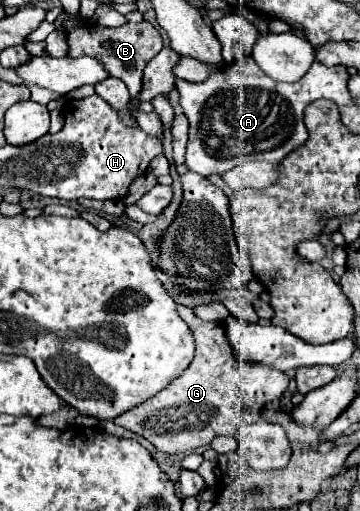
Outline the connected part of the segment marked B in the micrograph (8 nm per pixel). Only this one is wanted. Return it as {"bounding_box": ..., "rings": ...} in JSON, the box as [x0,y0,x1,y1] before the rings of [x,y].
{"bounding_box":[68,19,162,99],"rings":[[[146,19],[140,23],[126,23],[124,27],[116,27],[116,29],[82,21],[80,29],[68,33],[68,45],[70,45],[70,53],[68,53],[70,57],[90,55],[98,59],[112,77],[118,77],[126,83],[132,99],[136,99],[142,91],[144,65],[162,49],[162,37],[156,31],[156,27]]]}

